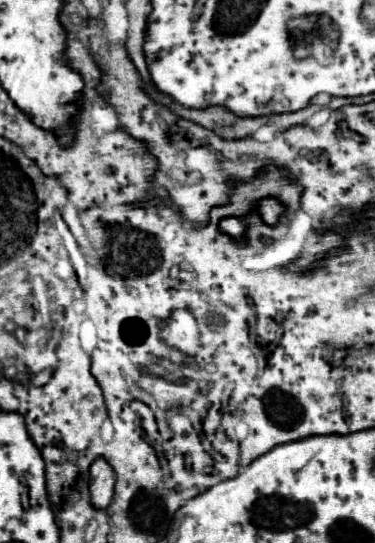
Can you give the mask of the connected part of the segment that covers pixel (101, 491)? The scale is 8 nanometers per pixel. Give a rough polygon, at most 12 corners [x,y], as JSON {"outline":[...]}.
{"outline":[[104,459],[90,467],[90,503],[106,509],[114,495],[114,471]]}

